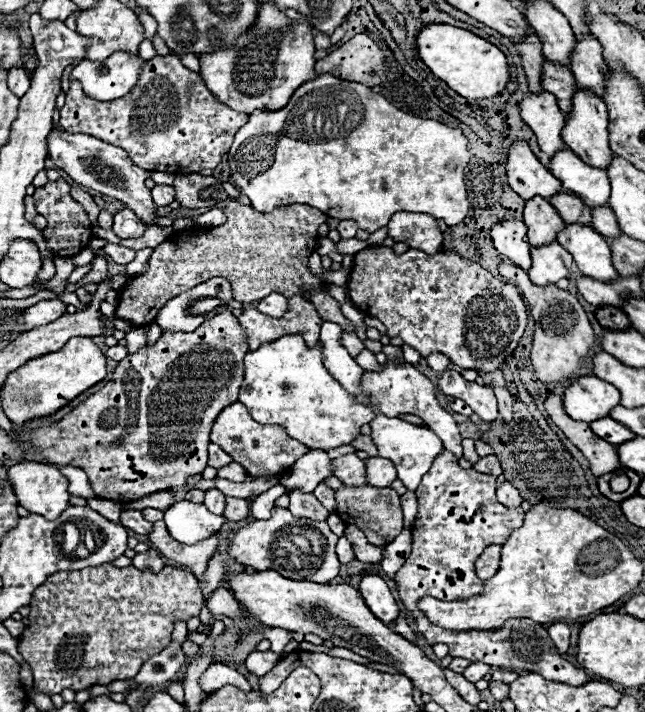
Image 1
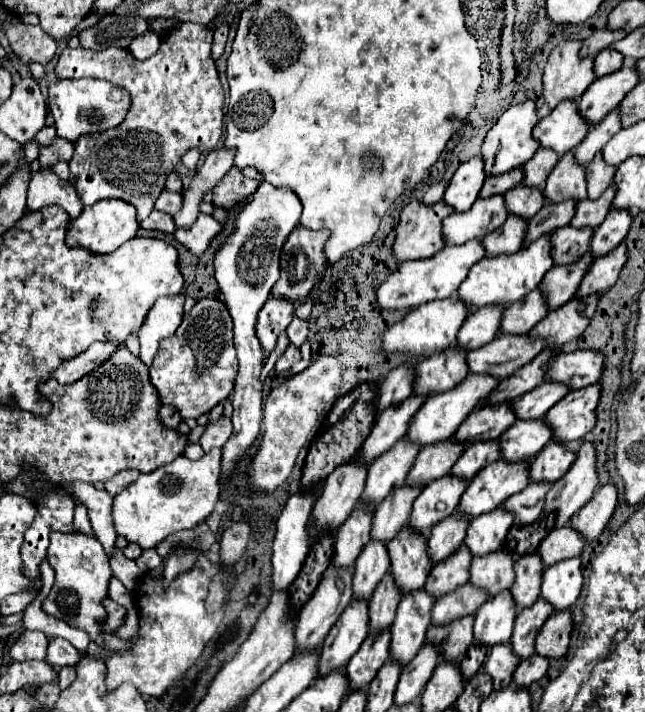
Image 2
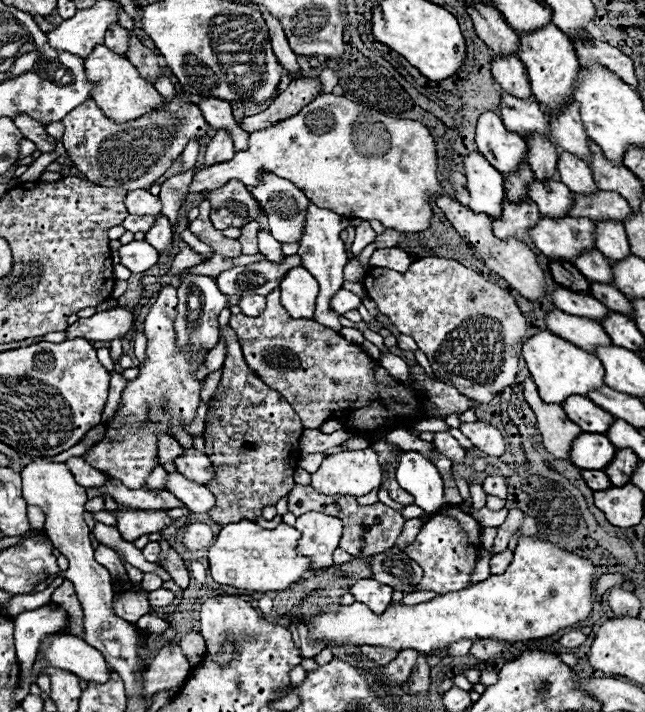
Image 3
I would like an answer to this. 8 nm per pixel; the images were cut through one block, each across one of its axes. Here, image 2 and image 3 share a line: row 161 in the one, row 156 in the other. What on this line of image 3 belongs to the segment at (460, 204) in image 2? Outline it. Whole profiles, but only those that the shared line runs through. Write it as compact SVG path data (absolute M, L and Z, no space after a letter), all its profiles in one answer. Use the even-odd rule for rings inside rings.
M474 152L464 160L468 192L470 192L470 210L478 214L486 214L490 218L502 216L504 194L504 176L488 164L488 160Z

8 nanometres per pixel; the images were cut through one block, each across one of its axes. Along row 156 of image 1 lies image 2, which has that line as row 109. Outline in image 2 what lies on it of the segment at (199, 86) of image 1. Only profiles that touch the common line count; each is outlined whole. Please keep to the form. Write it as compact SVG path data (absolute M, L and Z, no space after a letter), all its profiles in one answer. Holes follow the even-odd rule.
M184 22L174 32L166 32L164 42L158 52L148 60L136 60L128 50L122 48L106 48L100 52L86 48L66 48L56 60L56 72L60 78L102 78L110 80L130 92L132 108L126 120L106 132L96 132L82 136L76 140L76 154L70 160L70 184L78 190L84 206L92 206L102 198L118 198L136 208L136 220L142 222L152 210L154 202L164 190L164 182L168 174L174 170L176 162L190 148L198 148L200 152L210 152L220 144L222 138L222 106L224 106L224 90L218 78L218 70L214 60L210 58L212 32L206 30L204 24Z

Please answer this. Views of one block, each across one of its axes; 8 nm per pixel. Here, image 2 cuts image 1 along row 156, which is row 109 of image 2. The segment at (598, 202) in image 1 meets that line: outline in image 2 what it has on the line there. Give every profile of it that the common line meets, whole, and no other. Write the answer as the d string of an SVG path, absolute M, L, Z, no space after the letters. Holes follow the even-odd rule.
M560 102L556 110L544 116L534 128L534 138L544 148L552 148L556 154L566 154L574 150L588 134L590 124L580 114L578 102Z

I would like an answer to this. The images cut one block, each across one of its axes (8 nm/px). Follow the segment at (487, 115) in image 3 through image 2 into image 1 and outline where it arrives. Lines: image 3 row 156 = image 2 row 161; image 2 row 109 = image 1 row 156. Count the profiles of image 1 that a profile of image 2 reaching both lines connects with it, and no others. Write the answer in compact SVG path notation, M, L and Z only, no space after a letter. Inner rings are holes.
M524 140L512 142L506 174L512 190L516 190L516 194L524 200L530 200L534 196L552 198L554 194L562 192L562 182L540 164Z

